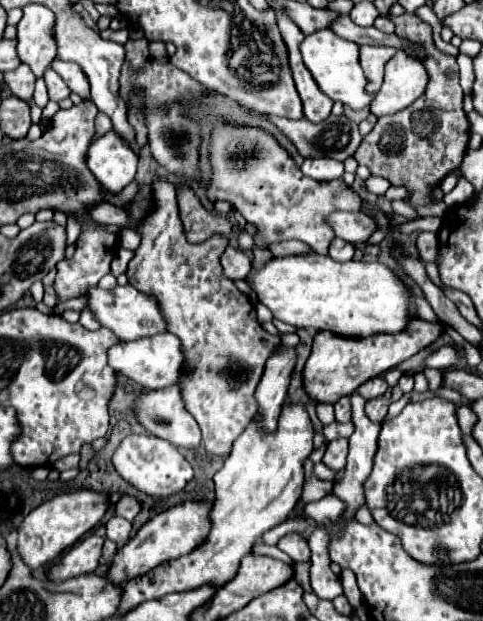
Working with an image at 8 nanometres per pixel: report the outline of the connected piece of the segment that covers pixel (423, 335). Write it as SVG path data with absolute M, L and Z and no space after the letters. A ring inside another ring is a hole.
M418 316L408 320L408 328L404 328L404 332L376 334L360 340L348 340L332 332L316 332L312 354L304 366L304 388L312 400L334 404L338 398L356 392L356 388L366 380L384 374L386 370L398 366L400 362L408 360L416 352L424 350L442 332L444 332L444 324L436 324L436 322L428 324Z

